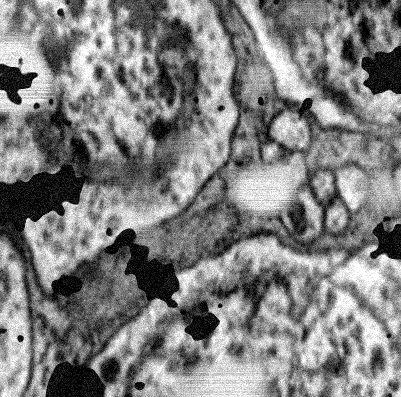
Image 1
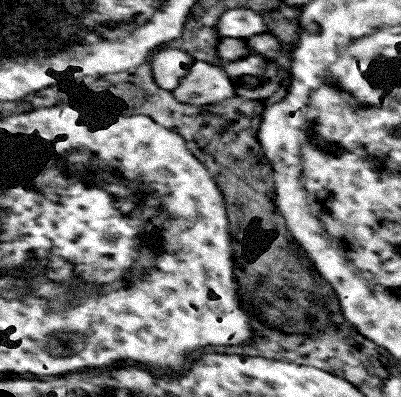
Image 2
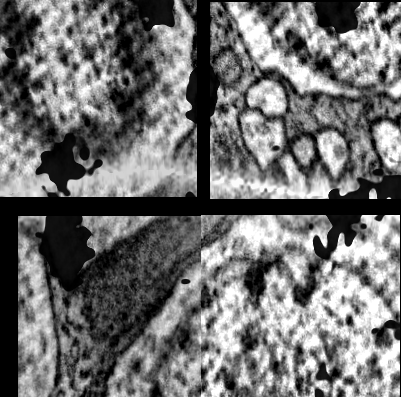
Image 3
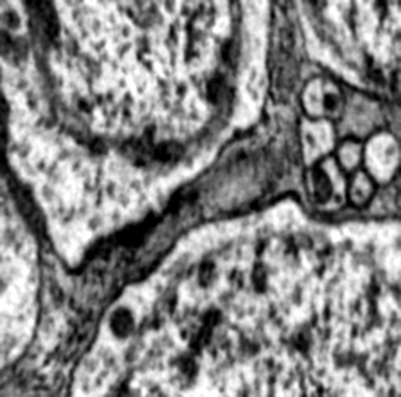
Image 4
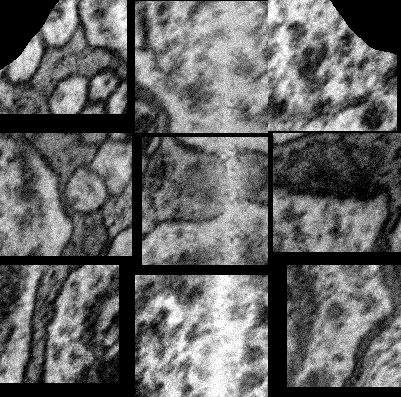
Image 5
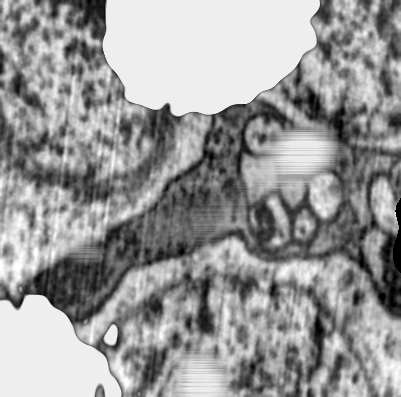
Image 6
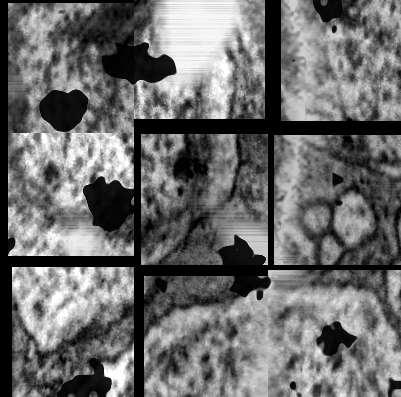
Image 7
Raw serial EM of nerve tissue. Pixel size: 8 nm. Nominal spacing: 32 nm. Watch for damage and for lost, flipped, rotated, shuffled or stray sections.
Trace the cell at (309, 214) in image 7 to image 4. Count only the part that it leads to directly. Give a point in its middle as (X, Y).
(350, 153)

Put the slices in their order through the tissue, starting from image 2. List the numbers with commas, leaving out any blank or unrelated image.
2, 3, 1, 5, 6, 4, 7

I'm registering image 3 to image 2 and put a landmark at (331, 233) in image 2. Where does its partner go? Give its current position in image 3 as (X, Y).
(192, 319)

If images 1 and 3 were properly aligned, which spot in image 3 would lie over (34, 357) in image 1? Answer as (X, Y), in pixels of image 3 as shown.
(59, 356)

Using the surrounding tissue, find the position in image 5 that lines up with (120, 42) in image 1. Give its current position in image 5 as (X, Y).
(164, 388)

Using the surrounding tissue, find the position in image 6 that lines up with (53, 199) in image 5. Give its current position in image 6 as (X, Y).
(283, 109)

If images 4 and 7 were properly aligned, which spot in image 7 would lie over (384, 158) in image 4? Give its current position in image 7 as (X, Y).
(351, 220)

